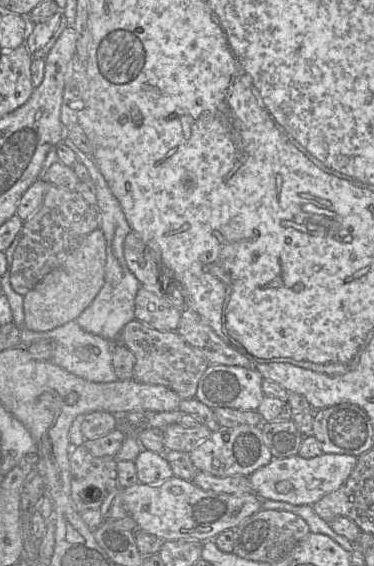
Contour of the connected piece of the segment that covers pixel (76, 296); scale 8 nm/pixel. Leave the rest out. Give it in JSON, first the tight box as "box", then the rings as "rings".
{"box":[23,229,106,331],"rings":[[[96,229],[65,258],[59,267],[47,274],[25,296],[23,327],[32,331],[49,331],[74,321],[92,303],[104,283],[106,241],[102,230]]]}

